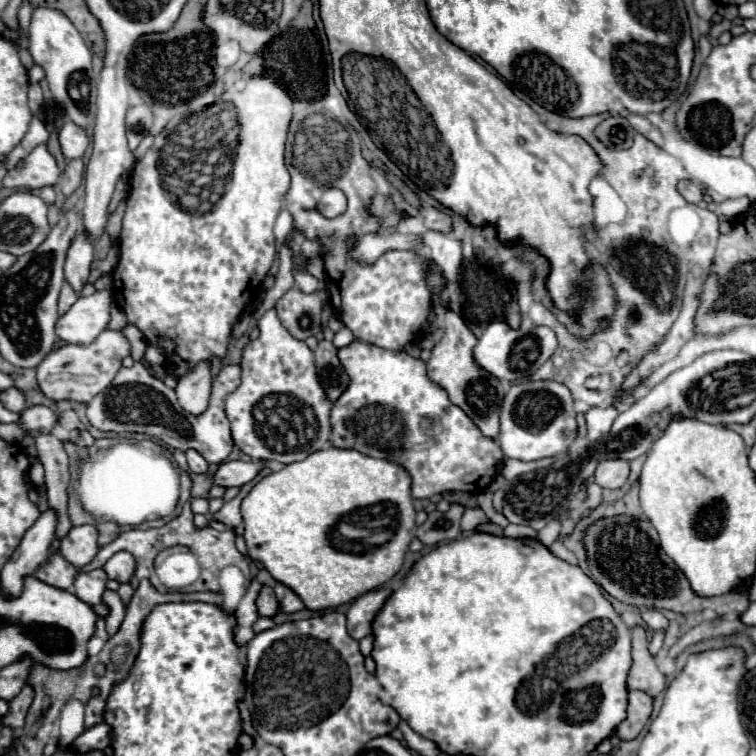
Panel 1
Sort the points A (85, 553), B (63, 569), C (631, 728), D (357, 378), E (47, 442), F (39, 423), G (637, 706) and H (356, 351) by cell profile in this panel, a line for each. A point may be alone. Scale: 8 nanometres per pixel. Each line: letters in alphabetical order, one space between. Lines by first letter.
A
B
C G
D H
E
F

